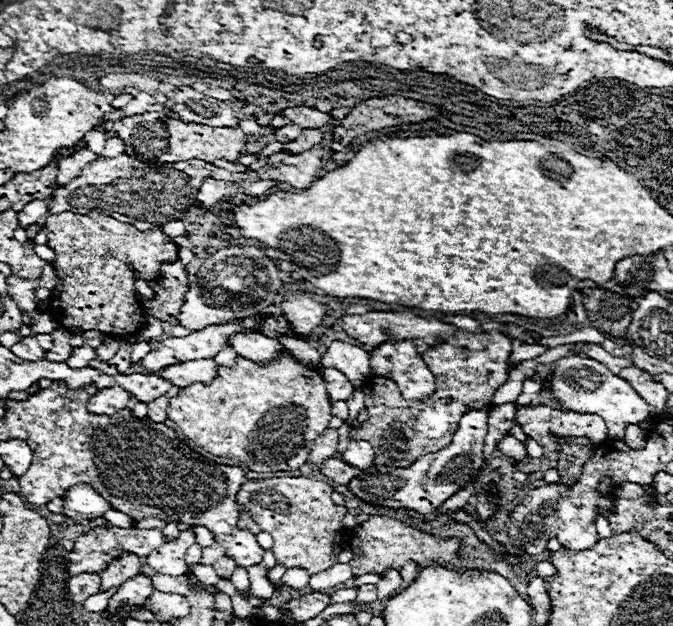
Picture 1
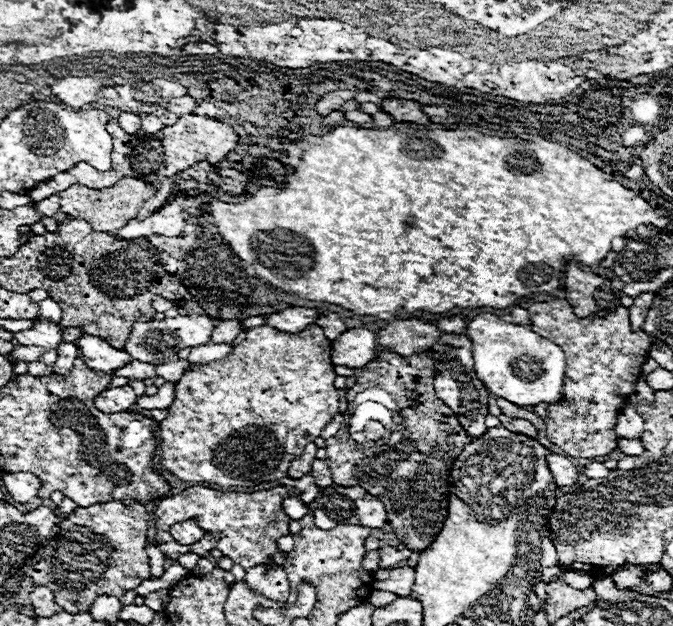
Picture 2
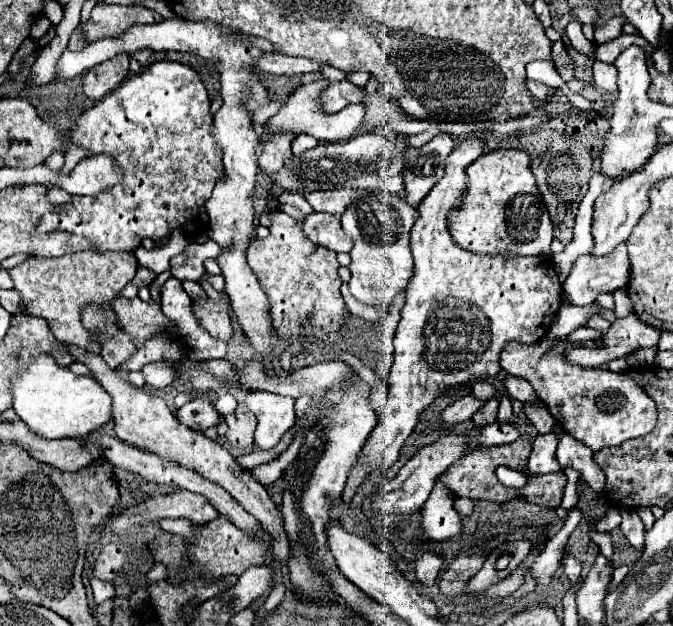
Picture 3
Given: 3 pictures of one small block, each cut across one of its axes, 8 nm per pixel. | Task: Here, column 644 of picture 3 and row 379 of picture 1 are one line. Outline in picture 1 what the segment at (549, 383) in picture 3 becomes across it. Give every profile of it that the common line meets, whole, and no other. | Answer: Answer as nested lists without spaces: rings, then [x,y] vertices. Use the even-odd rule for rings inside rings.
[[[412,340],[382,342],[370,352],[370,368],[378,376],[392,378],[406,400],[420,400],[434,392],[434,376],[422,362]]]

